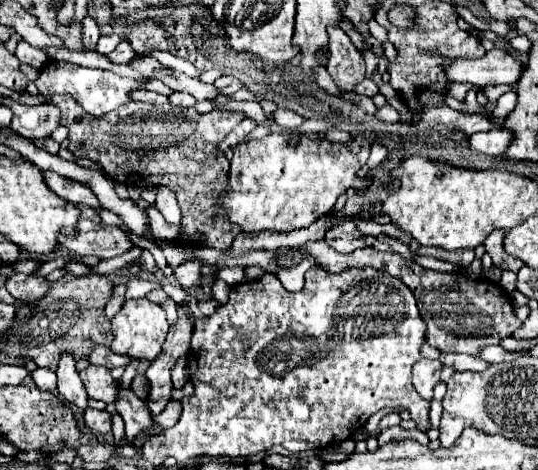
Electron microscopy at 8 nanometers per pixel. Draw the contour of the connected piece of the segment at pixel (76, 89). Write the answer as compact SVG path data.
M49 60L43 70L39 72L39 78L35 80L35 86L43 96L55 96L55 94L71 94L87 114L101 118L111 110L117 110L119 106L131 102L129 92L139 88L139 80L135 78L123 78L109 70L95 70L95 68L83 68L71 62L57 62Z

